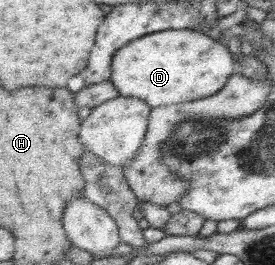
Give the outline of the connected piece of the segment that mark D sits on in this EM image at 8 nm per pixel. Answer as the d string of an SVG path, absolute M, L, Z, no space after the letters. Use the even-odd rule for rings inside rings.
M171 29L141 37L121 48L113 63L111 80L123 96L141 98L156 108L215 96L228 84L229 80L235 77L233 73L235 73L236 62L237 59L233 57L228 45L221 40L217 41L201 31Z

